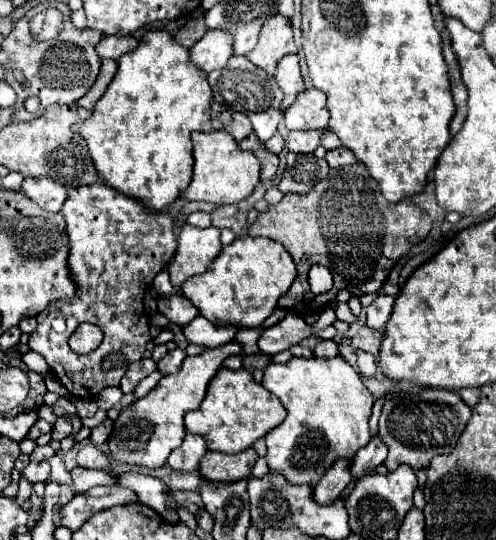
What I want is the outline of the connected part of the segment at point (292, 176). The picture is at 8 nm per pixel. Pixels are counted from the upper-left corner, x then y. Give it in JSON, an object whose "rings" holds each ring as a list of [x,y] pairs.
{"rings":[[[287,154],[286,167],[277,188],[285,194],[309,192],[319,180],[327,177],[329,166],[323,158],[315,158],[313,154]]]}

